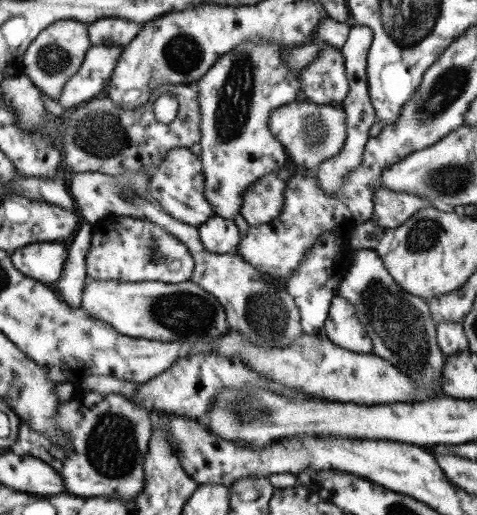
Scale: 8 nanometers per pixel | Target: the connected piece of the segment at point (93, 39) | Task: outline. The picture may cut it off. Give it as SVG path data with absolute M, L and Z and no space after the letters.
M98 19L88 24L89 39L93 46L111 41L123 48L139 33L142 24L125 19Z

